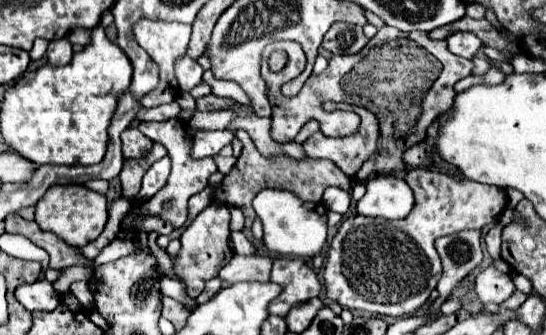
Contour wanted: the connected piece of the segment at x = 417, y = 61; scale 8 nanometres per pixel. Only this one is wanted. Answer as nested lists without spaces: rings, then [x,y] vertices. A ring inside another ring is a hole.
[[[399,31],[399,37],[395,41],[383,41],[383,45],[365,45],[363,51],[355,55],[333,55],[329,61],[329,67],[319,77],[309,77],[309,81],[303,85],[303,89],[297,93],[297,97],[283,97],[277,89],[271,89],[271,129],[273,137],[279,143],[289,143],[297,137],[301,127],[309,119],[319,119],[320,131],[327,137],[347,137],[353,135],[359,129],[359,115],[353,111],[326,112],[322,109],[322,103],[334,101],[335,103],[355,103],[371,109],[381,125],[381,137],[379,137],[379,153],[373,159],[367,159],[363,163],[363,169],[359,169],[351,181],[367,181],[371,175],[395,175],[399,171],[405,171],[403,153],[421,143],[425,137],[425,127],[421,127],[421,121],[435,121],[439,117],[439,111],[447,109],[447,97],[453,97],[453,87],[459,79],[473,73],[473,61],[453,55],[447,49],[447,43],[433,41],[423,31]],[[437,69],[435,85],[427,89],[427,75],[433,75]]]

